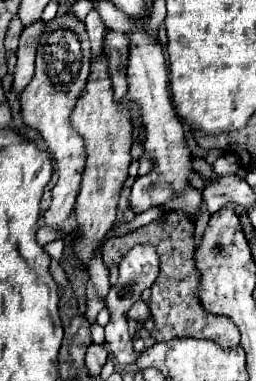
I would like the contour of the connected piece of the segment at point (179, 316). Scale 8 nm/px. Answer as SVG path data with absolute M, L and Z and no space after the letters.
M167 211L163 217L149 223L147 227L141 227L125 237L107 239L101 253L105 265L111 267L123 259L123 251L131 251L131 245L149 243L157 249L163 261L163 269L159 273L159 281L155 281L155 285L151 287L151 299L149 299L151 319L155 321L155 329L153 329L155 341L171 341L173 337L197 337L197 339L215 341L219 347L239 345L239 329L233 325L233 321L227 317L209 315L199 305L199 299L195 295L199 287L199 275L193 267L193 259L191 257L185 259L185 255L193 255L193 247L195 247L193 235L195 235L195 223L189 215L181 211Z

